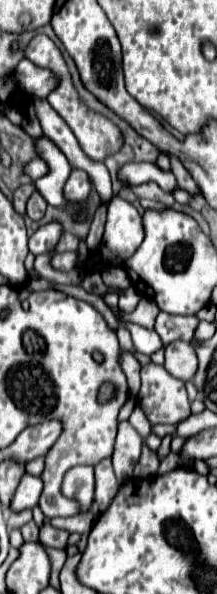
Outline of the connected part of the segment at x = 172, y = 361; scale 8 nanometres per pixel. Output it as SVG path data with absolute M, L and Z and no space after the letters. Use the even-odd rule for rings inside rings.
M176 342L166 346L166 362L164 368L178 380L188 382L194 378L198 370L198 358L194 346L188 342Z

